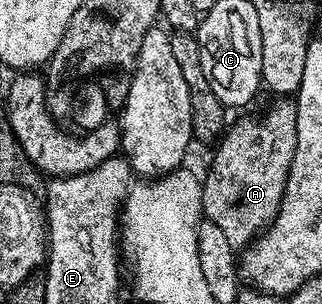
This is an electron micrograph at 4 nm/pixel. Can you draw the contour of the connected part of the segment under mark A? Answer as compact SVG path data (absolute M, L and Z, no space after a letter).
M280 100L270 112L280 117L280 130L272 130L268 138L280 134L280 142L272 142L272 150L256 150L256 134L268 130L268 122L260 117L246 119L234 127L221 142L212 158L208 175L202 178L202 214L209 222L222 228L223 235L233 248L247 247L276 217L286 188L290 164L296 147L296 104L292 100Z

